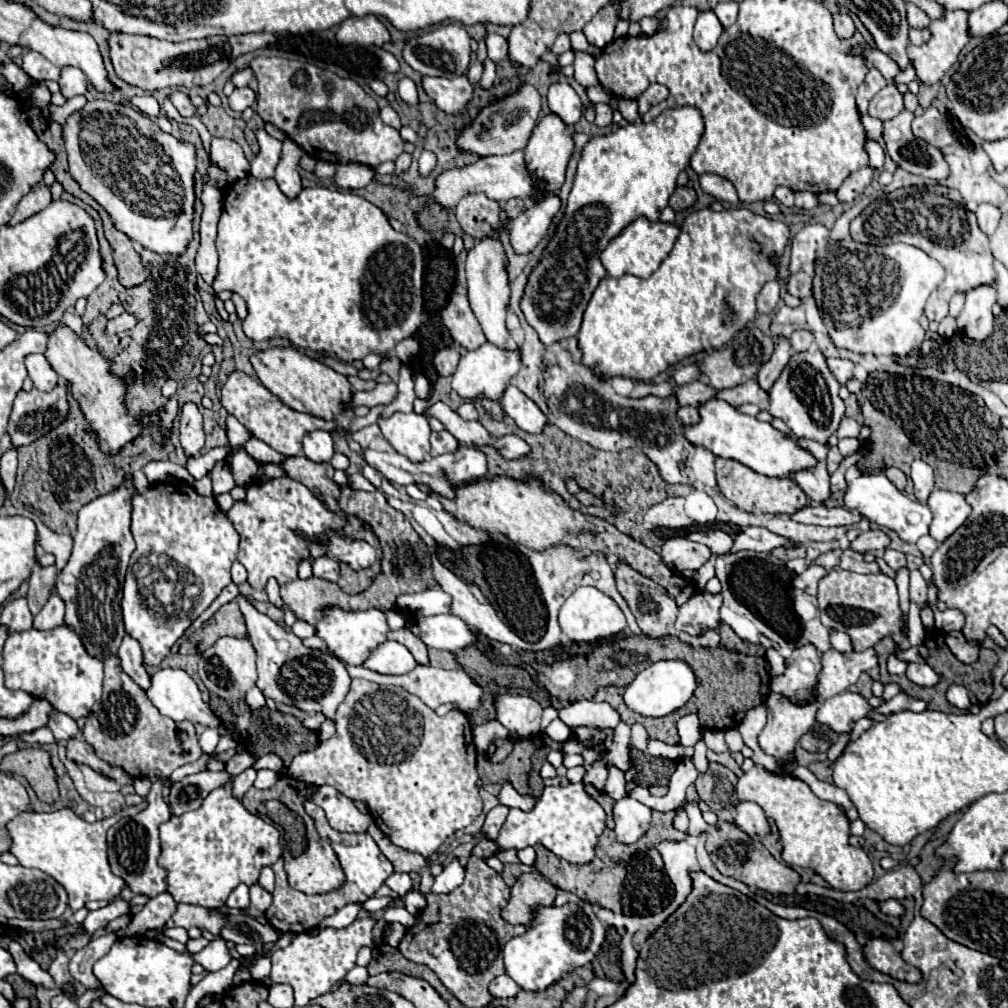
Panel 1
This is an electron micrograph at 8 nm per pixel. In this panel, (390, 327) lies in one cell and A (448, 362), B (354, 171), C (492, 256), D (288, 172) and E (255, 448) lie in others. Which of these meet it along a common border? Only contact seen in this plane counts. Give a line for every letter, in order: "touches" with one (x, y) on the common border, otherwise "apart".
A: apart
B: touches (344, 189)
C: apart
D: touches (283, 192)
E: apart

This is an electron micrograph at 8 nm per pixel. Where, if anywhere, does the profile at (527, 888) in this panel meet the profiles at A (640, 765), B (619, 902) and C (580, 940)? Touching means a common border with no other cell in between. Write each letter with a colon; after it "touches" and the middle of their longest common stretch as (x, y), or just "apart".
A: apart
B: touches (546, 878)
C: touches (533, 909)

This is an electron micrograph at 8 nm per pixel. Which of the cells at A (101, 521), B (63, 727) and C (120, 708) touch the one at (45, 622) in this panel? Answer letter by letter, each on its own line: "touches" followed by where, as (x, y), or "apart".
A: touches (64, 606)
B: apart
C: apart

